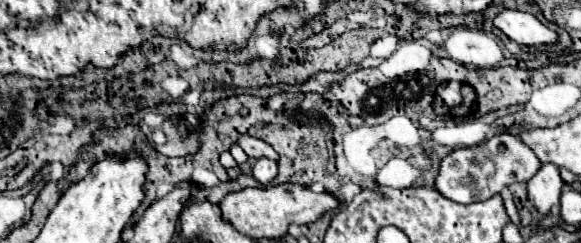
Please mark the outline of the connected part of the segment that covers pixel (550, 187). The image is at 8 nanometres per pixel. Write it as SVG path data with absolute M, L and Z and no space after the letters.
M546 164L528 182L528 200L542 216L548 216L552 208L558 204L562 186L564 182L558 174L558 168Z

